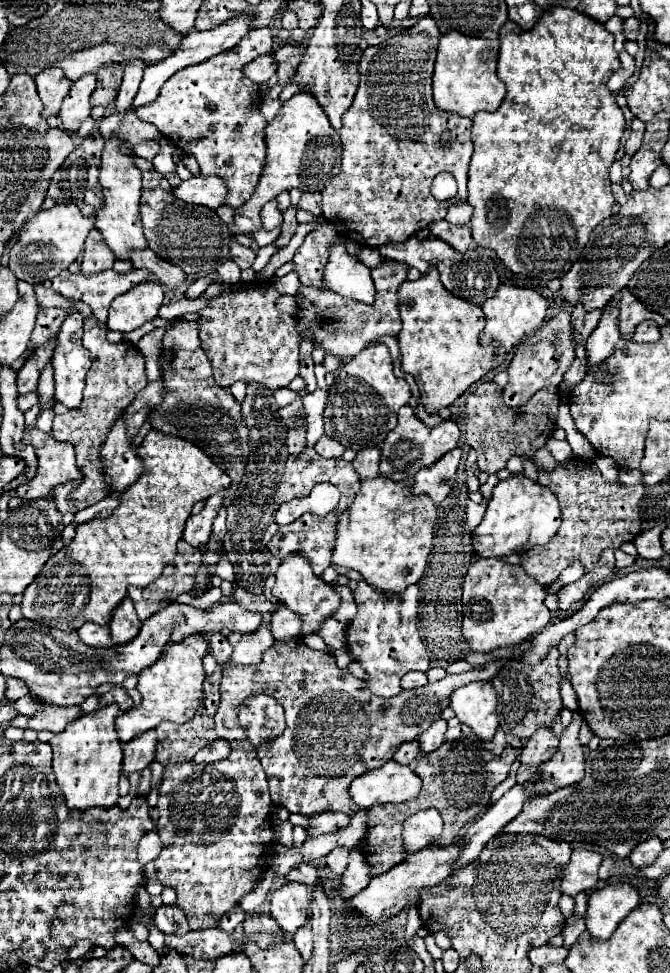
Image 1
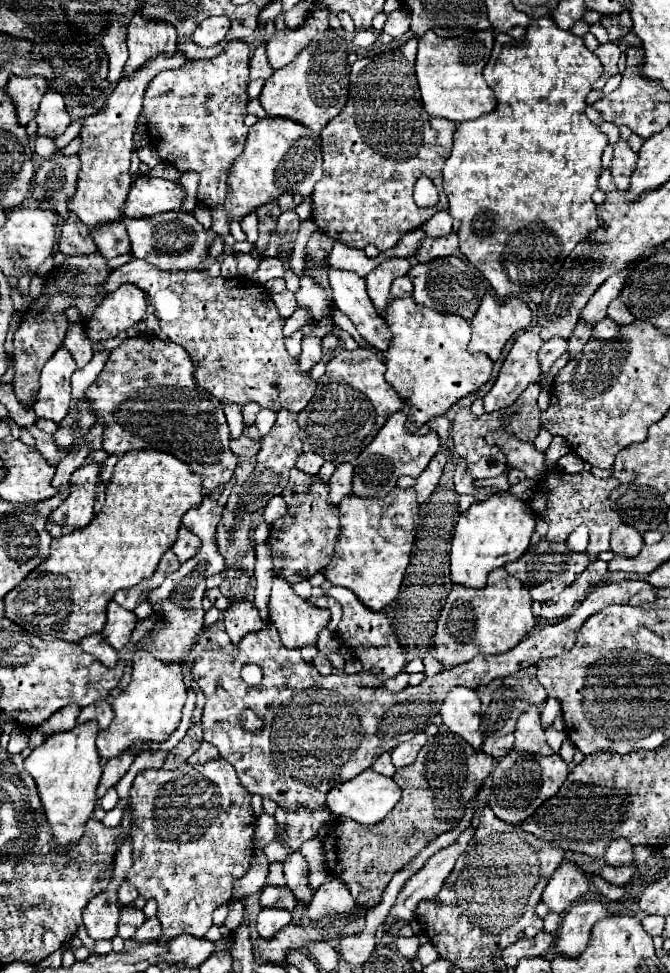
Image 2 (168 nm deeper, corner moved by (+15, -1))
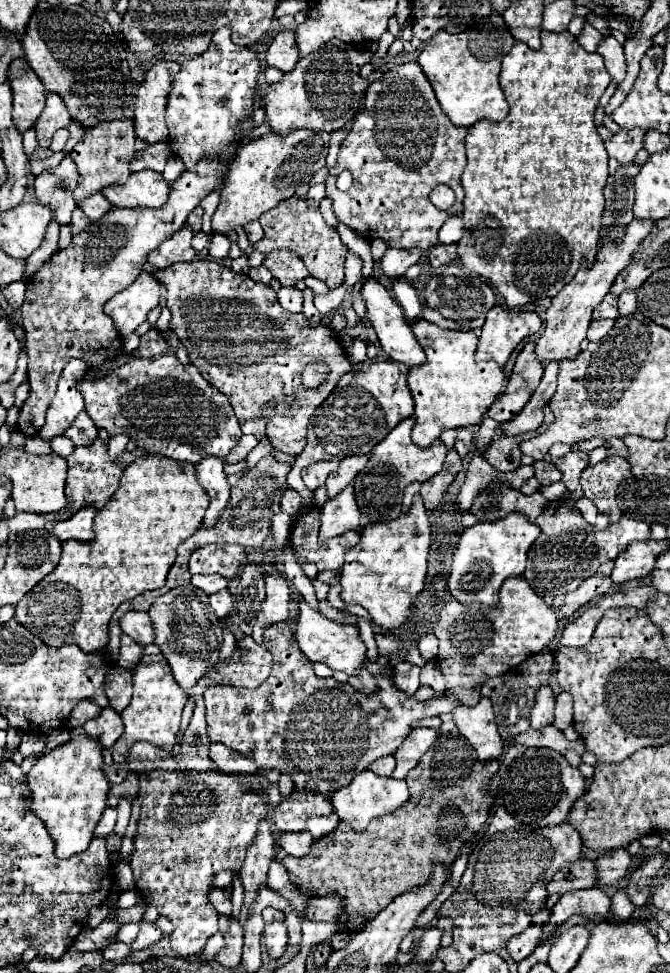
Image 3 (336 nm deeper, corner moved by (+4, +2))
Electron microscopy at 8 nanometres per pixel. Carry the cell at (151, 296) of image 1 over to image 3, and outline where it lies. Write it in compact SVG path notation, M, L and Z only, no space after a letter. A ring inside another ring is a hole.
M142 273L128 289L106 301L104 313L114 321L116 331L126 337L134 333L136 327L146 321L150 309L160 303L160 293L160 283L150 273Z

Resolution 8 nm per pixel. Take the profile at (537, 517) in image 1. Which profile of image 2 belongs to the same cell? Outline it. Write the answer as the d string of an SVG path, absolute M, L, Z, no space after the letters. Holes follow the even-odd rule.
M509 492L491 494L489 498L471 504L455 524L451 546L451 582L471 588L483 588L491 570L523 556L523 552L529 548L533 532L535 514L525 500Z

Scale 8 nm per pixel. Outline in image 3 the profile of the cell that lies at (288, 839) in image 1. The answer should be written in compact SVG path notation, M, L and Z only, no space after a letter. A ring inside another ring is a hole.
M458 731L448 735L438 735L436 741L430 745L430 749L422 755L420 763L406 777L410 799L408 803L404 803L404 807L398 807L394 813L374 819L368 825L368 829L360 833L348 829L348 825L340 821L332 833L328 833L322 839L314 839L312 849L306 857L296 859L280 849L276 859L284 865L290 883L298 887L302 893L308 893L312 897L338 895L344 903L342 917L338 919L340 931L348 931L348 933L360 931L360 921L362 923L372 921L382 907L388 907L388 903L394 901L394 897L404 895L410 889L428 883L428 879L432 877L432 865L442 863L446 867L452 867L464 843L468 843L480 833L480 829L484 827L490 815L496 795L490 793L488 785L492 777L498 773L498 767L500 767L498 761L480 763L476 751L468 745L468 741L464 741L464 737L460 737Z

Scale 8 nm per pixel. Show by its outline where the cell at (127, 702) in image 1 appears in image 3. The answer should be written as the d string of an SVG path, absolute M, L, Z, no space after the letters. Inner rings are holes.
M106 707L102 709L100 717L84 723L84 731L92 739L96 739L102 747L110 749L116 743L116 739L122 735L122 719L114 709Z

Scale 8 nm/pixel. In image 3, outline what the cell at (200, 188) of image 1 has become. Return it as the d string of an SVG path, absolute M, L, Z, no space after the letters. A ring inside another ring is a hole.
M158 171L130 173L126 183L104 187L102 195L116 207L160 207L168 199L170 185Z

